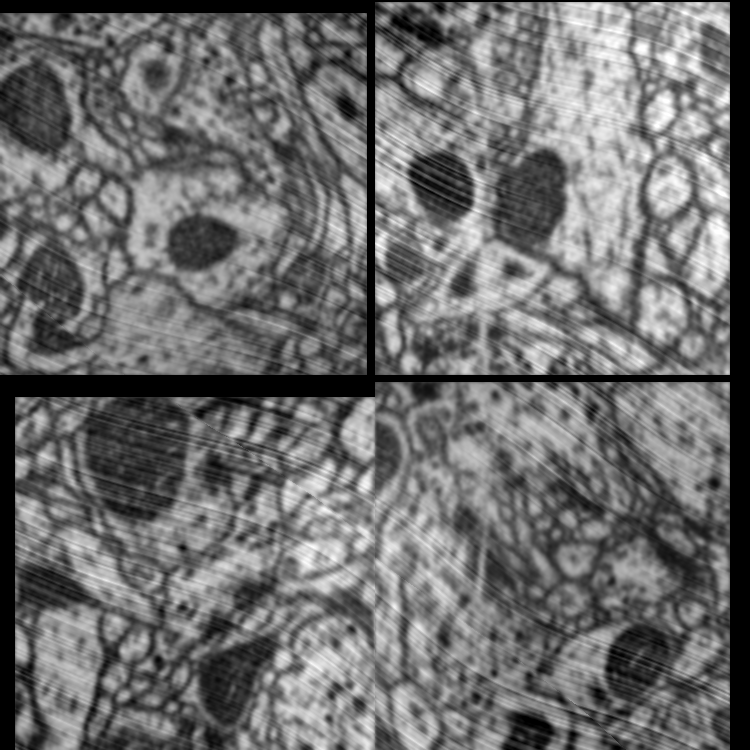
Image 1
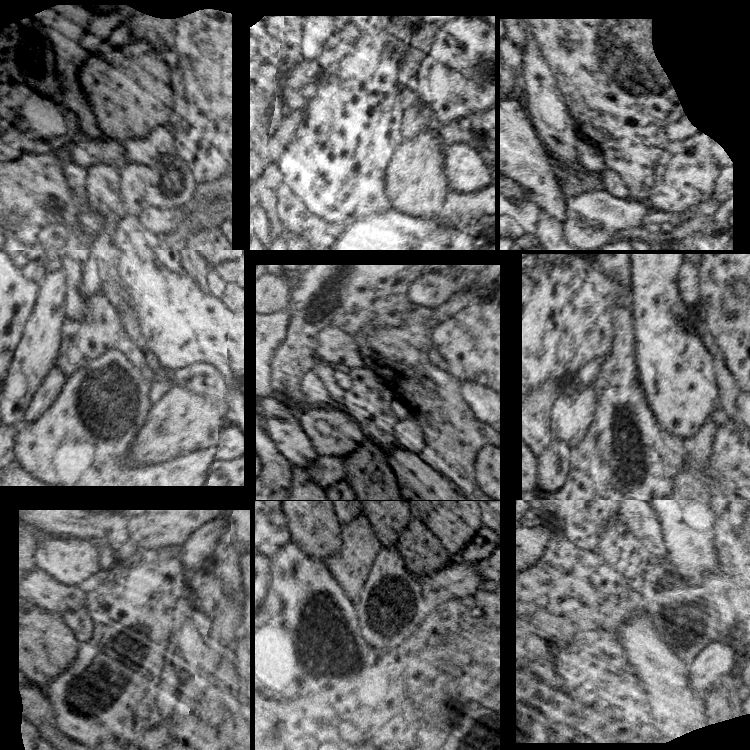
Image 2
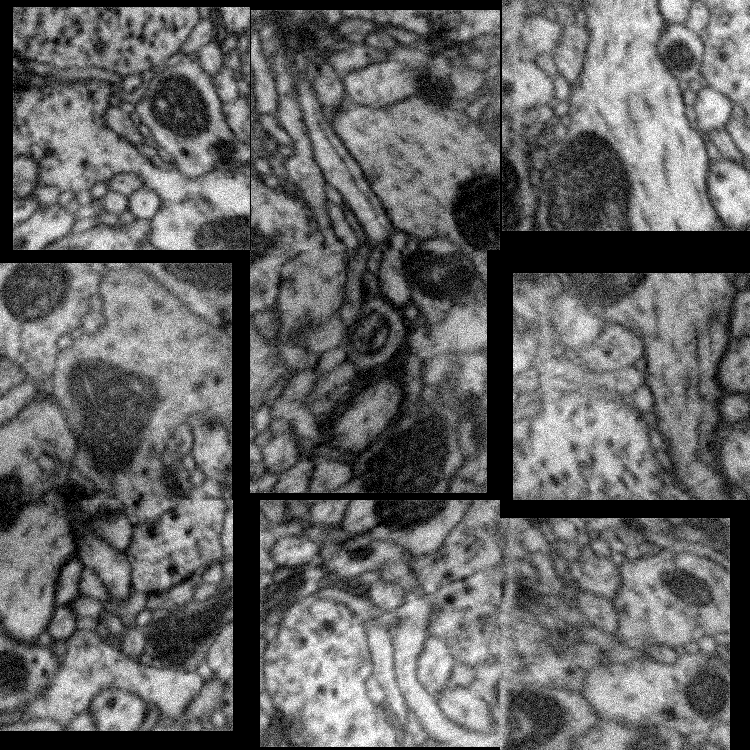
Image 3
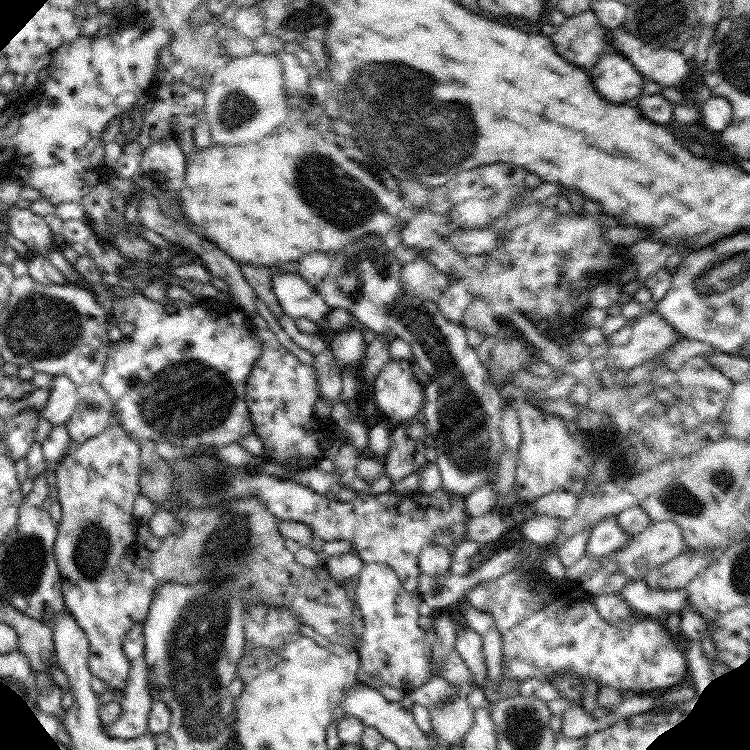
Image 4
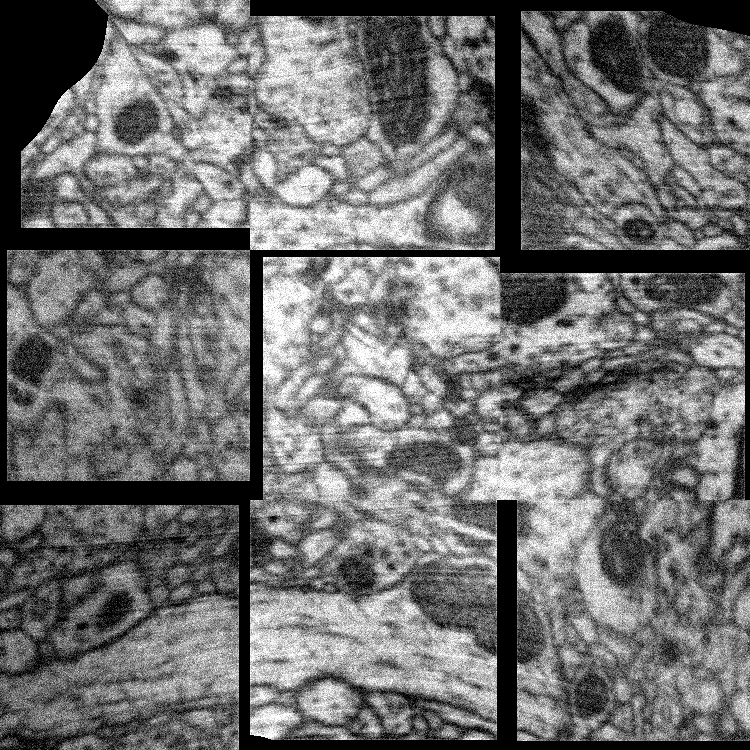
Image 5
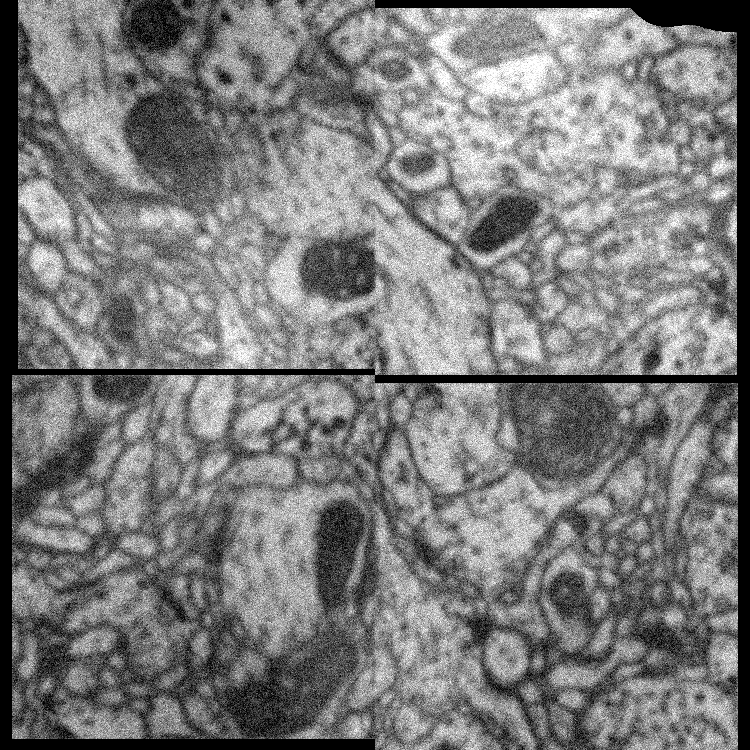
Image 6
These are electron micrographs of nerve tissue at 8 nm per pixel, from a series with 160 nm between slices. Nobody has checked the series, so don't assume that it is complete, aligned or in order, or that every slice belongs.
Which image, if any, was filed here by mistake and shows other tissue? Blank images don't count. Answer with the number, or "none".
2

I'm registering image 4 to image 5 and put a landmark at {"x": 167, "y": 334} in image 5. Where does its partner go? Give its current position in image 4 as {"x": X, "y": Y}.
{"x": 561, "y": 484}

